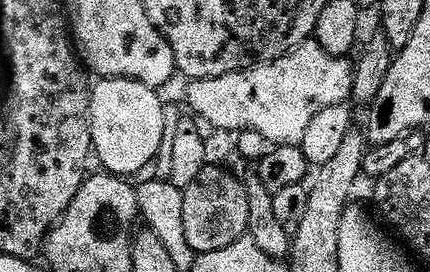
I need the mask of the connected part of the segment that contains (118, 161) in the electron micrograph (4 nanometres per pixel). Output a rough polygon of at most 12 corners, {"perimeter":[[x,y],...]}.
{"perimeter":[[135,79],[90,93],[93,154],[134,177],[163,150],[166,107]]}

